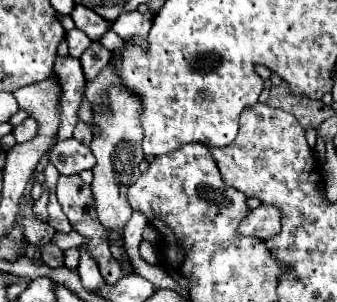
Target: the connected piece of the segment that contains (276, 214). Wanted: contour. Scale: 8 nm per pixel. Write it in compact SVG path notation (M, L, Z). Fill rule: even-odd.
M260 205L258 209L250 211L250 217L246 217L240 223L238 233L258 235L260 239L270 239L280 233L280 225L282 225L282 213L272 205Z

